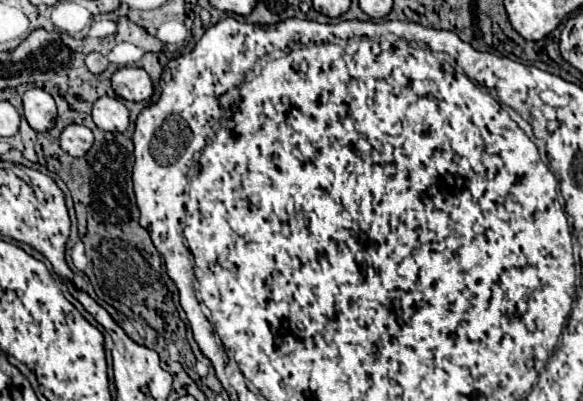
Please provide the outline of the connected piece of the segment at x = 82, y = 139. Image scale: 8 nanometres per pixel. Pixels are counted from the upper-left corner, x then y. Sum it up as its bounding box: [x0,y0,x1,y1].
[61,125,93,157]

